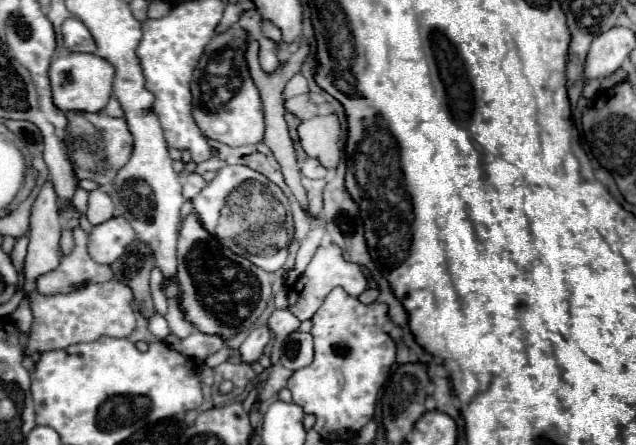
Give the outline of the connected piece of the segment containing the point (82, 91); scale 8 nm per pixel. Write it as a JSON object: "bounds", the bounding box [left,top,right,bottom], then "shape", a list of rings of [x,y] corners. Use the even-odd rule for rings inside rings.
{"bounds":[48,54,114,112],"shape":[[[64,54],[54,58],[48,70],[52,100],[60,110],[76,110],[76,112],[102,112],[112,96],[114,82],[114,66],[96,54]]]}

